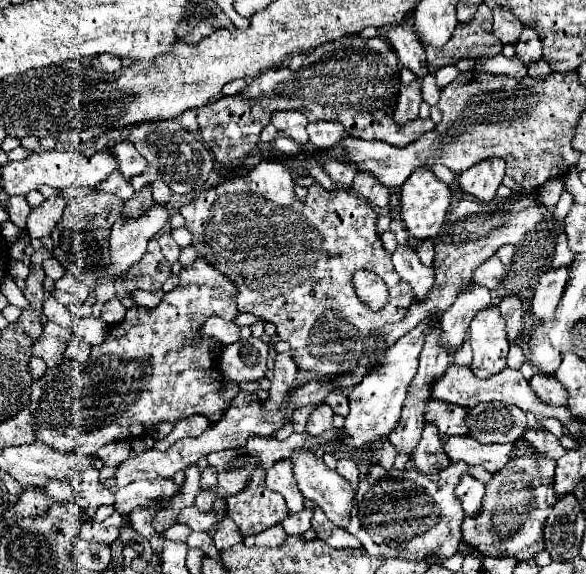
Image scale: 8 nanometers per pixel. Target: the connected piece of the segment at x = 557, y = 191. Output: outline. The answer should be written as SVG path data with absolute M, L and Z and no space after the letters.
M549 179L543 185L543 193L541 193L541 203L547 205L549 209L553 209L561 197L561 189L563 189L563 181L561 179Z

